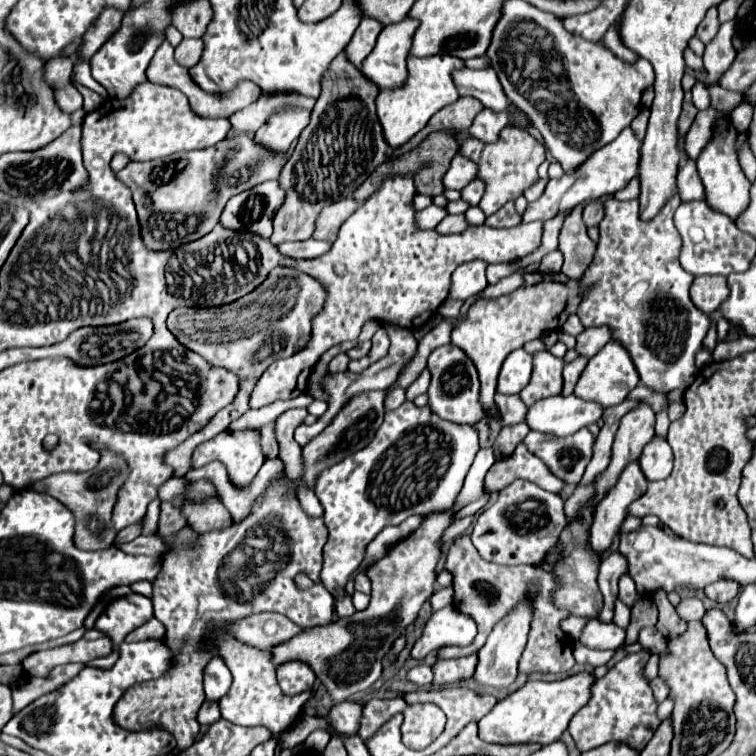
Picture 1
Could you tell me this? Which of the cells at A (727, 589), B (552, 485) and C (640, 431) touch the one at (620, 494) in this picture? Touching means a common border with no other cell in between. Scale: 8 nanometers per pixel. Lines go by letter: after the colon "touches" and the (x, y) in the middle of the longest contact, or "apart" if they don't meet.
A: apart
B: apart
C: touches (615, 481)

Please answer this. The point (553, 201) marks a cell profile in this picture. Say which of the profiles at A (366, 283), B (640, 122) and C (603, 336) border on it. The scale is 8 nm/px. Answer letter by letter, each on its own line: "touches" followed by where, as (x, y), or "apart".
A: touches (533, 220)
B: touches (634, 134)
C: apart

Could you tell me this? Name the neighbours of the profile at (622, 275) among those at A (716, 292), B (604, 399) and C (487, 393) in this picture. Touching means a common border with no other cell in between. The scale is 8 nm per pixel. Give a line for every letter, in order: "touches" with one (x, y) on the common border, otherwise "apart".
A: touches (693, 302)
B: touches (629, 356)
C: touches (581, 295)

